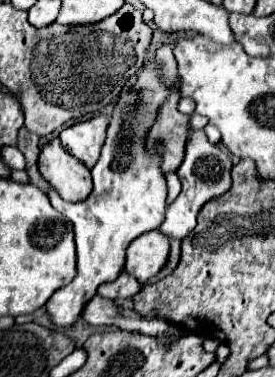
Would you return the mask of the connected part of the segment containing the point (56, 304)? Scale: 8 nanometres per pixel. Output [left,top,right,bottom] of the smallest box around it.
[46,62,182,326]

